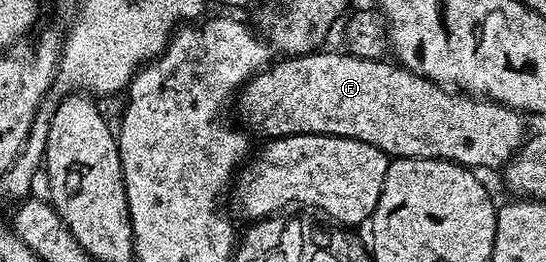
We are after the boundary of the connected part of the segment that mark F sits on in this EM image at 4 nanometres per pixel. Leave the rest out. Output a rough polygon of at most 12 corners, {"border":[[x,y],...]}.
{"border":[[283,57],[247,131],[505,167],[527,119],[393,61]]}

